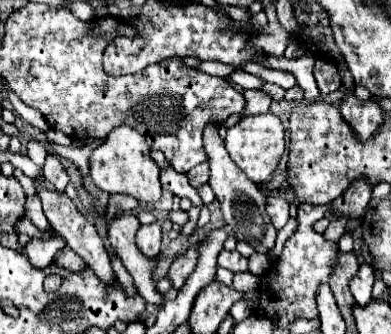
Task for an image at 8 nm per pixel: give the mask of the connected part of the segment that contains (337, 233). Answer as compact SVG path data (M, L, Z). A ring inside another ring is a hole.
M342 216L342 218L334 220L334 222L330 222L330 226L326 228L324 236L326 236L328 240L332 240L332 242L338 242L340 236L344 234L344 228L346 228L346 216Z

